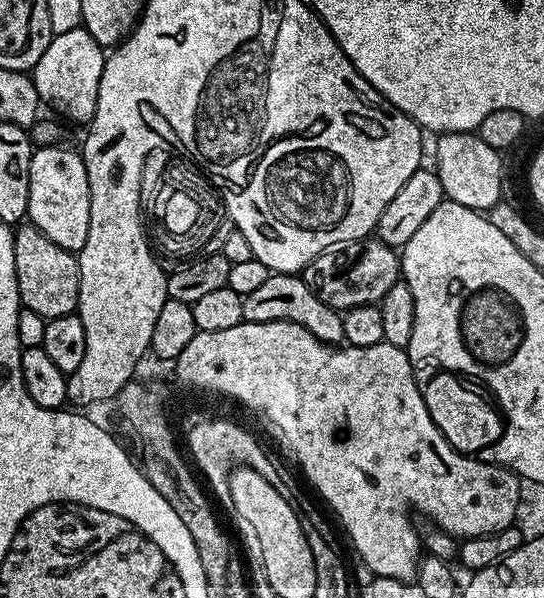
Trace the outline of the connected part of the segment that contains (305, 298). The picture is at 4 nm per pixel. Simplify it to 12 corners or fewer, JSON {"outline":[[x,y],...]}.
{"outline":[[270,274],[243,298],[247,323],[291,321],[344,340],[342,312],[296,274]]}

